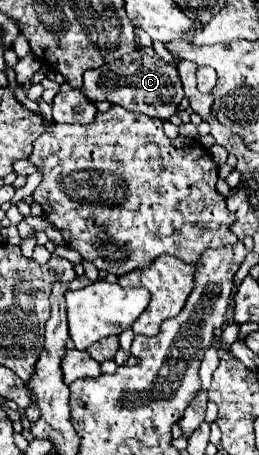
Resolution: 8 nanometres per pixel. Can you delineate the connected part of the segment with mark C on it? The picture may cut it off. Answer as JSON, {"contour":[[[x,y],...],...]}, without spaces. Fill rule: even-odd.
{"contour":[[[133,51],[125,55],[123,59],[117,59],[103,67],[85,71],[81,91],[91,101],[109,101],[113,105],[125,107],[127,111],[143,113],[143,115],[157,117],[163,121],[169,119],[177,111],[183,99],[183,87],[181,87],[181,79],[179,79],[175,65],[165,63],[157,55],[149,57],[143,51]]]}

